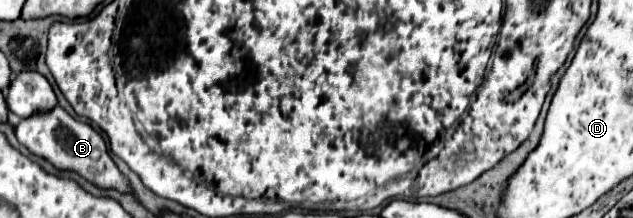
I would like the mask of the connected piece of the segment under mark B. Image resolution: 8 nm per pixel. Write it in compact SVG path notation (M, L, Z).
M56 106L56 108L54 108L52 112L48 112L48 114L34 114L32 118L20 120L18 126L16 126L16 138L18 138L18 142L20 142L22 146L26 146L34 156L48 160L48 162L50 162L54 168L58 168L58 170L76 172L78 176L86 178L90 184L94 184L94 186L98 186L98 188L102 188L102 190L118 190L120 194L132 194L132 196L136 196L136 192L132 190L128 178L118 170L118 166L114 164L114 160L110 158L108 146L106 146L104 138L102 138L90 124L80 122L80 120L74 120L74 118L72 118L64 108L60 108L60 106Z

